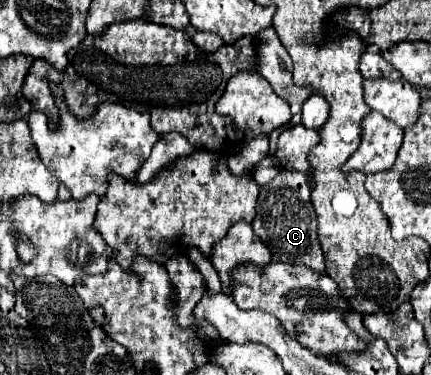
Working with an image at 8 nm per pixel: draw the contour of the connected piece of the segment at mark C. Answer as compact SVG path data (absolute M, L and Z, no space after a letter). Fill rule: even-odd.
M280 171L274 181L260 187L252 229L272 251L274 261L306 265L324 273L324 257L316 235L316 213L310 203L310 181L306 175L298 171Z

